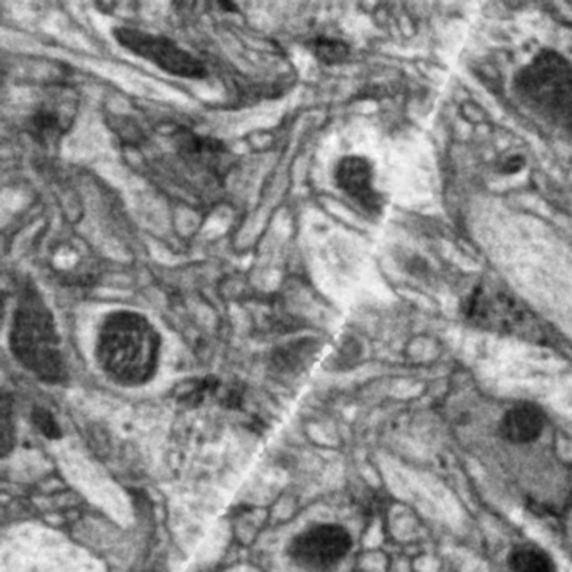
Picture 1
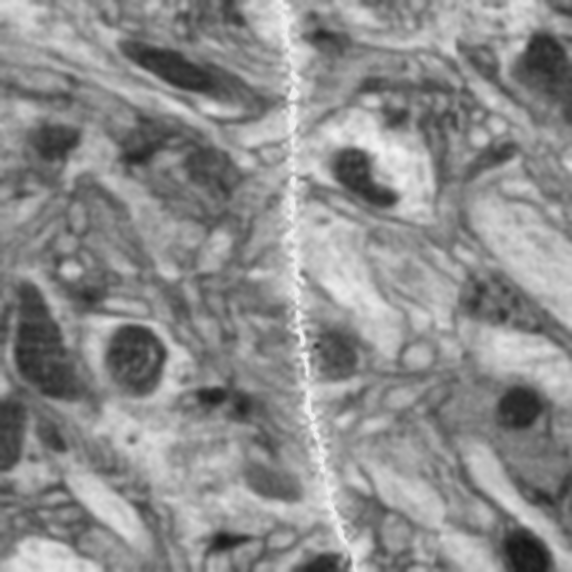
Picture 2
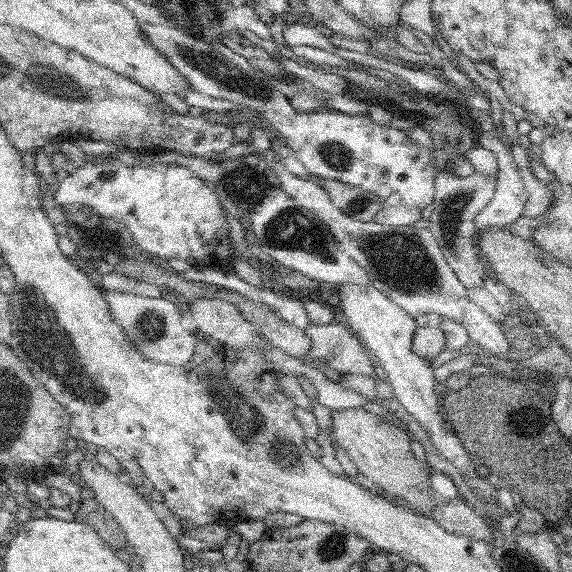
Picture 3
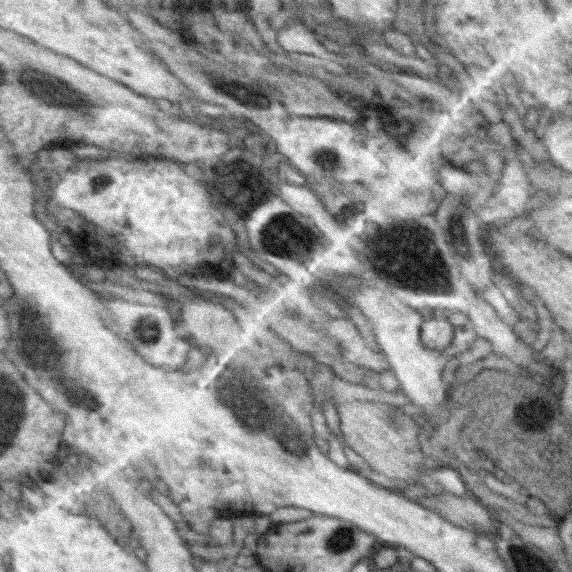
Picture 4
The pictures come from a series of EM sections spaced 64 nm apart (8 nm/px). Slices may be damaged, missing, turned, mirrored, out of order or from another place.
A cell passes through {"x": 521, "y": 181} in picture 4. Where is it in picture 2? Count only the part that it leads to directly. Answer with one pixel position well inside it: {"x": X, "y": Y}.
{"x": 521, "y": 185}

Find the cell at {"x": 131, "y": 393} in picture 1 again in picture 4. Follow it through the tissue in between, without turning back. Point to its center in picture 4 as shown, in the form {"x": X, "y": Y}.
{"x": 149, "y": 329}

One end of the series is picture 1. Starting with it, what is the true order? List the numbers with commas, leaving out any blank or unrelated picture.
1, 2, 3, 4

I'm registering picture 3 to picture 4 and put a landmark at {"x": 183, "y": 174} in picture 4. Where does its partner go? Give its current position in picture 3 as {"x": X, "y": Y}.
{"x": 190, "y": 168}

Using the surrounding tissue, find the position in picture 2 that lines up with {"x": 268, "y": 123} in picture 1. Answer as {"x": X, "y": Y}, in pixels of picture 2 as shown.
{"x": 278, "y": 135}

